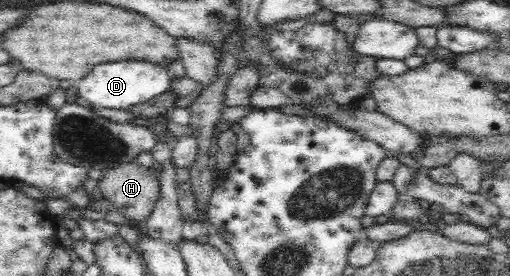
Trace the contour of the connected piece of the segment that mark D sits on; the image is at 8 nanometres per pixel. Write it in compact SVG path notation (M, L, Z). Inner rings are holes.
M119 60L94 65L92 70L73 83L79 96L98 108L126 110L132 105L143 104L152 97L159 96L169 87L171 78L168 69L147 60Z

